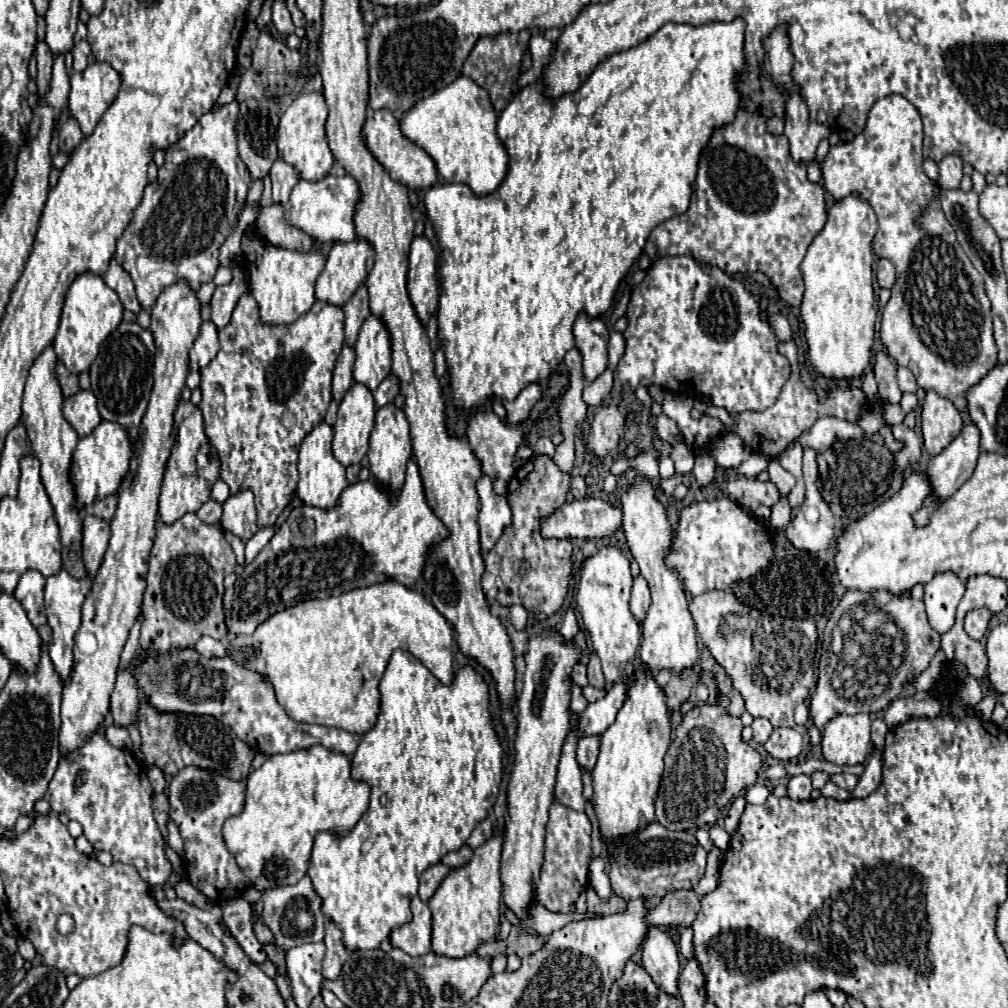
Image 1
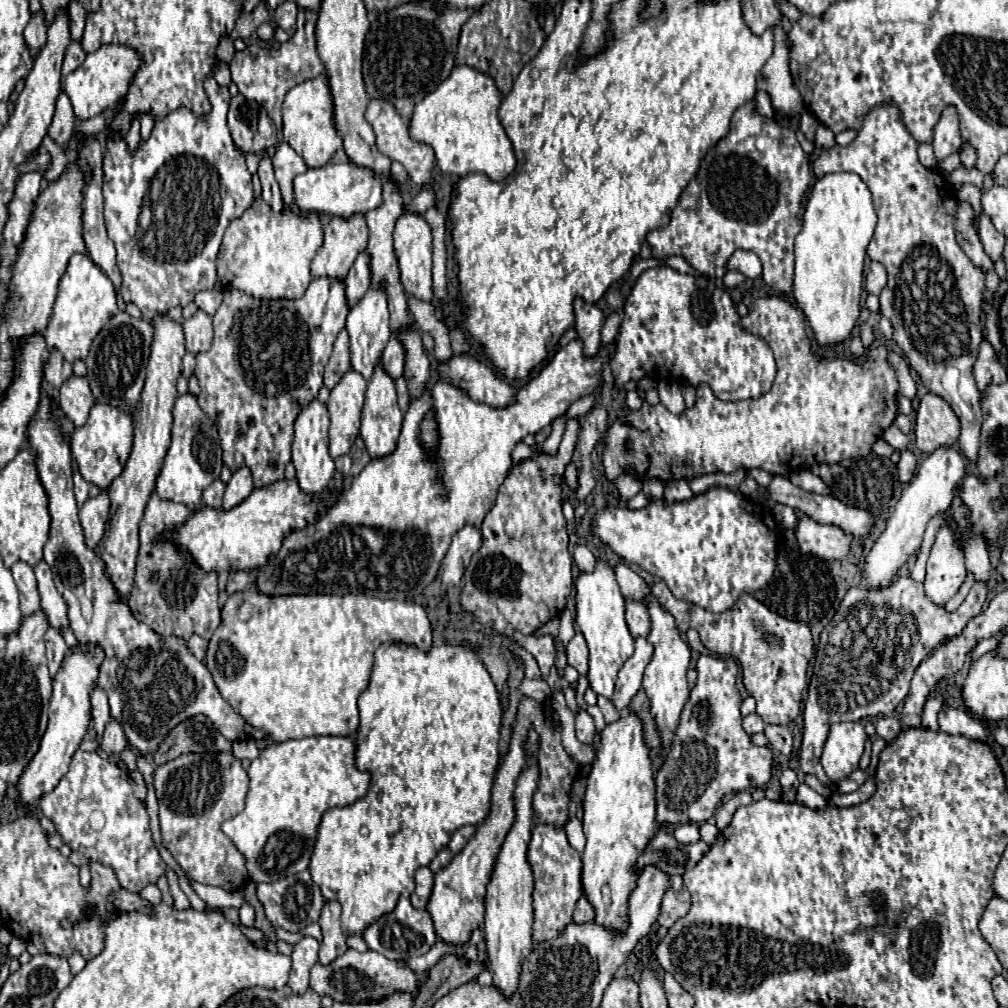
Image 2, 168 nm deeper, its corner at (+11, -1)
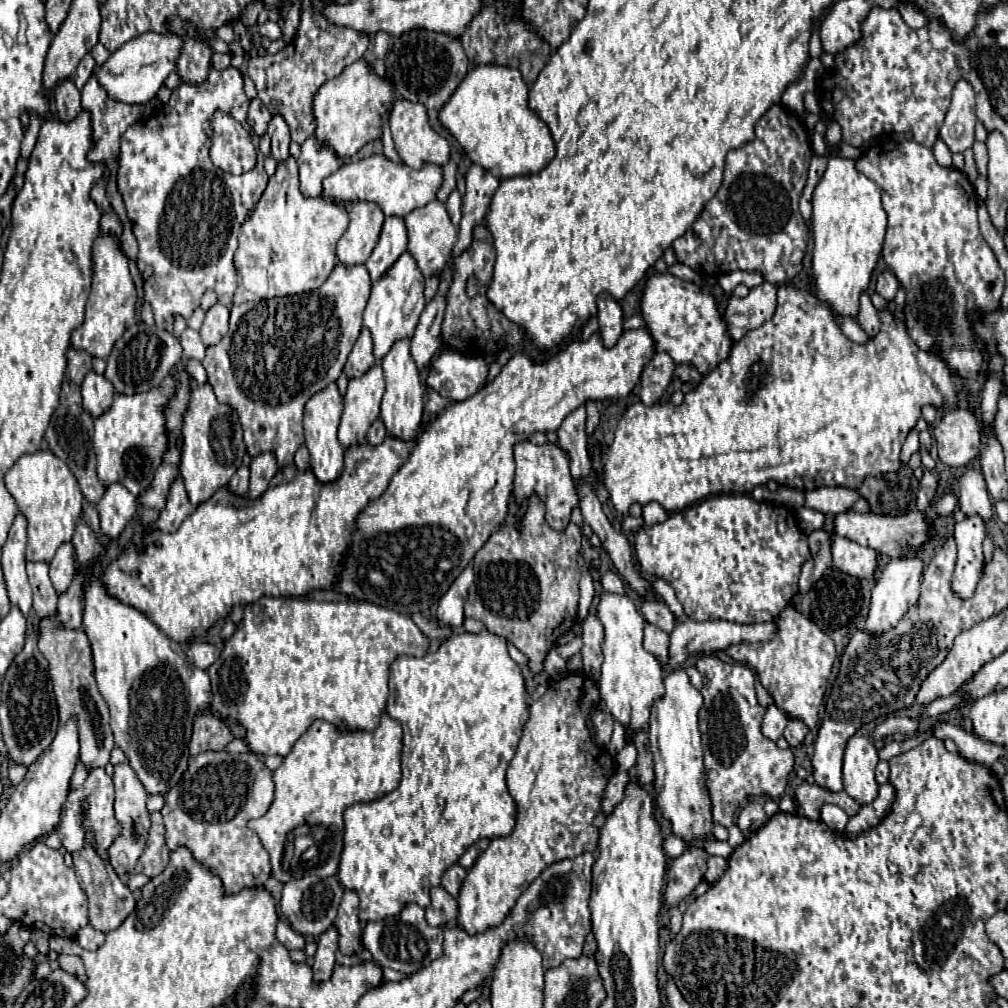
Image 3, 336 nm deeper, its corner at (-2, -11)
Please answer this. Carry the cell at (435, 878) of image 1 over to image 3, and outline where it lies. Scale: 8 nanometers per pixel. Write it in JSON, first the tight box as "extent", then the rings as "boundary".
{"extent":[425,887,457,927],"boundary":[[[433,887],[431,905],[425,911],[425,919],[431,927],[441,927],[445,923],[457,921],[457,901],[443,887]]]}

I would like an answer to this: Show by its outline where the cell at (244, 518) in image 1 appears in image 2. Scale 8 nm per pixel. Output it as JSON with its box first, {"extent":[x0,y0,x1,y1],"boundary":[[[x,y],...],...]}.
{"extent":[222,467,252,509],"boundary":[[[242,467],[232,475],[230,483],[226,485],[222,509],[234,509],[236,505],[240,505],[240,501],[244,501],[244,497],[248,497],[248,493],[252,493],[252,475],[246,467]]]}

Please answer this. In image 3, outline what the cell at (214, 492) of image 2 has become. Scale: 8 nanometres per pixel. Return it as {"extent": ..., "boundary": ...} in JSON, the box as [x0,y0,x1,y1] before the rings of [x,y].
{"extent":[229,465,249,495],"boundary":[[[241,465],[235,475],[231,477],[229,481],[229,489],[235,493],[235,495],[245,495],[247,489],[249,489],[249,467]]]}

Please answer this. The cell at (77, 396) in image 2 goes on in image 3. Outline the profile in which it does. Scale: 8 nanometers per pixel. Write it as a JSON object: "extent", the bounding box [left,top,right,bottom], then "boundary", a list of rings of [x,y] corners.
{"extent":[83,371,113,417],"boundary":[[[89,371],[83,379],[83,407],[93,415],[93,417],[99,417],[103,415],[111,403],[113,403],[113,383],[109,383],[103,375],[95,373],[95,371]]]}

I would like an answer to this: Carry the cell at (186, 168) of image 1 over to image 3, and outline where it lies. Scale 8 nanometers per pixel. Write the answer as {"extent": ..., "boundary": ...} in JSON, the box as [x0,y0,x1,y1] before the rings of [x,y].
{"extent":[117,67,267,331],"boundary":[[[227,67],[221,71],[211,69],[205,83],[181,83],[173,89],[171,99],[151,117],[137,121],[125,135],[121,135],[121,155],[117,169],[117,185],[123,195],[127,215],[133,223],[133,233],[139,241],[137,267],[145,281],[145,301],[151,303],[155,325],[165,331],[173,331],[173,321],[177,315],[189,319],[193,309],[199,307],[201,295],[207,289],[215,289],[221,303],[231,307],[233,293],[237,287],[237,271],[233,265],[233,255],[237,251],[237,235],[239,227],[247,215],[251,215],[255,203],[263,195],[267,187],[267,173],[263,169],[263,155],[257,155],[257,165],[241,175],[229,175],[217,167],[213,167],[209,159],[211,149],[211,119],[219,109],[233,119],[237,119],[249,133],[257,147],[259,137],[247,123],[247,107],[249,99],[243,89],[243,75],[237,67]]]}

